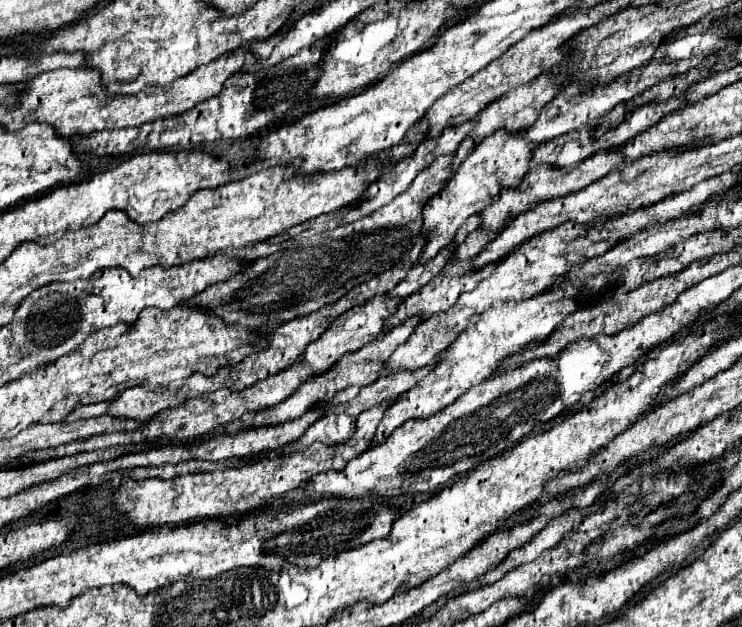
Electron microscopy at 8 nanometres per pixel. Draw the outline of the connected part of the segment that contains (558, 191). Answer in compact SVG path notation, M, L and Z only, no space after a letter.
M600 151L600 153L592 155L592 157L588 157L584 163L580 163L576 169L572 169L568 173L555 173L556 169L552 165L548 165L548 163L533 167L524 175L520 185L513 189L502 189L500 197L480 213L480 227L486 229L486 231L500 233L516 215L530 211L538 203L544 203L544 201L550 201L550 199L564 197L568 193L580 191L582 187L588 187L596 179L602 179L604 175L608 175L612 169L616 169L616 155L608 155L606 151Z

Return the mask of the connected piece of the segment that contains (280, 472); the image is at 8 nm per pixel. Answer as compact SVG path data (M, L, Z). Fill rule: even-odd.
M384 401L360 413L354 435L344 443L336 443L336 445L312 443L306 451L300 451L300 453L282 455L282 457L260 461L254 465L230 467L224 471L186 473L180 477L172 477L168 481L128 479L128 483L120 483L120 487L116 489L118 511L126 513L134 527L146 527L150 523L152 525L182 523L196 517L220 517L220 515L234 515L234 513L246 513L250 509L258 509L274 495L304 487L304 483L318 473L326 473L330 469L336 469L336 471L344 469L350 459L358 457L362 451L368 449L368 439L372 439L372 431L376 431L376 425L380 423L384 407L388 407L388 403L392 401Z

